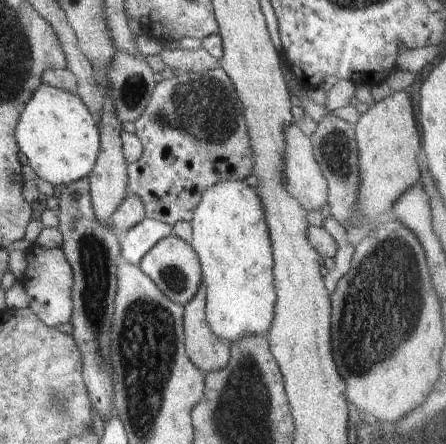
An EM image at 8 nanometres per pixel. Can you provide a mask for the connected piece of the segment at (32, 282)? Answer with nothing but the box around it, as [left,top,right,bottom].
[20,244,74,330]

